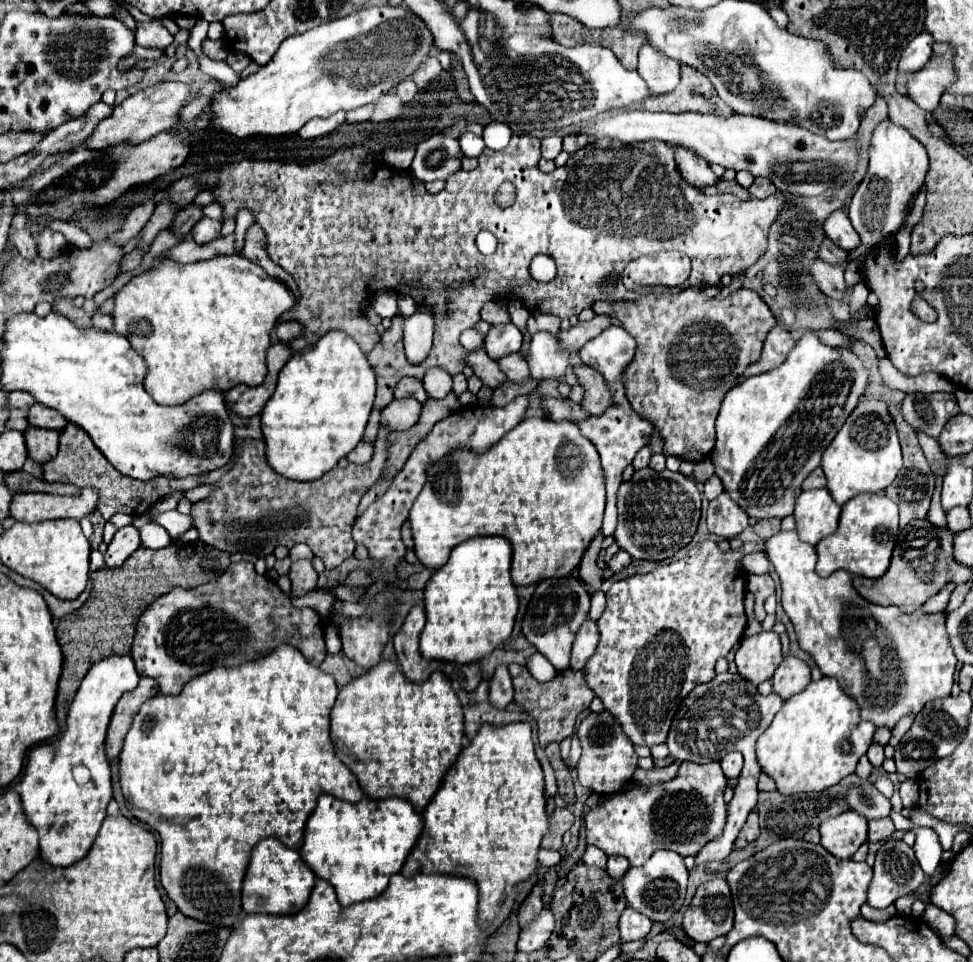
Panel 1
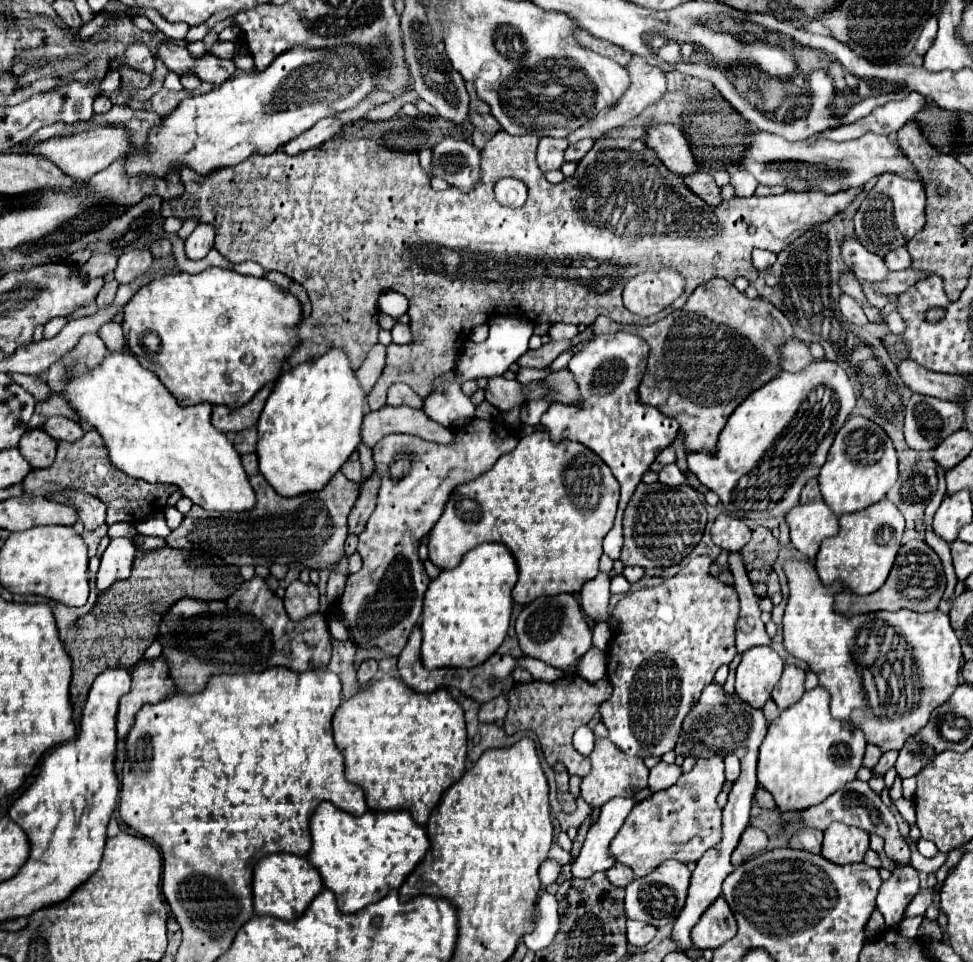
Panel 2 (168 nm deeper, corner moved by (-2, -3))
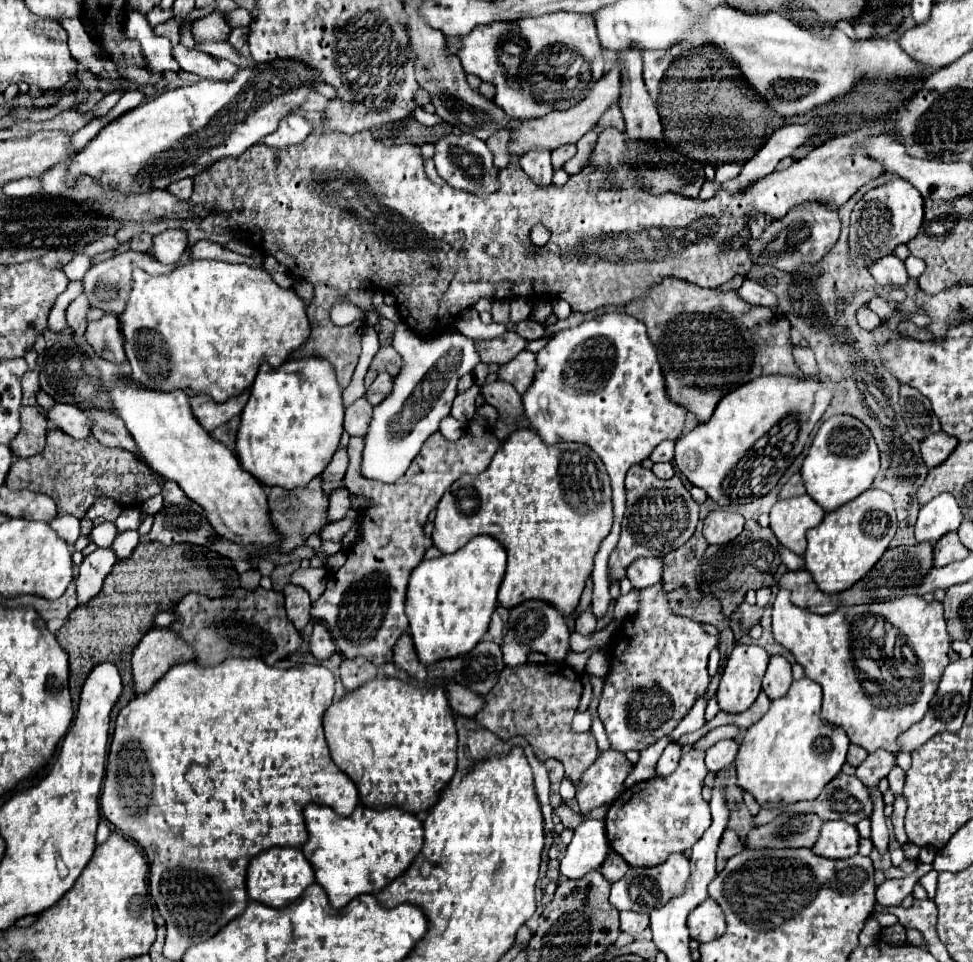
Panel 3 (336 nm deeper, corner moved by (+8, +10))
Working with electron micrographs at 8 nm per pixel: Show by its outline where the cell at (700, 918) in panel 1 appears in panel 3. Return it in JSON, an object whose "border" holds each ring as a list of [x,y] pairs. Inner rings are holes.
{"border":[[[712,898],[704,900],[694,912],[690,912],[688,928],[690,936],[698,942],[710,942],[722,936],[726,930],[722,908],[718,908],[718,904]]]}

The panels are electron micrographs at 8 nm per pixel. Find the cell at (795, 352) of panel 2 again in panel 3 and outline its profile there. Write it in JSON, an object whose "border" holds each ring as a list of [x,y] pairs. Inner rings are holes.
{"border":[[[794,346],[794,358],[796,358],[798,368],[800,368],[806,376],[814,376],[814,374],[818,374],[816,358],[814,358],[814,352],[812,352],[810,348],[800,348],[800,346]]]}

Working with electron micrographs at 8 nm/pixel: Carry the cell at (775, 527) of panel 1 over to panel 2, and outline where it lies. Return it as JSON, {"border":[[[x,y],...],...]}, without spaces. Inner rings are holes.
{"border":[[[758,527],[752,531],[752,539],[740,551],[744,557],[744,567],[748,571],[748,577],[758,597],[766,595],[766,573],[770,571],[772,563],[776,561],[778,549],[780,549],[780,543],[770,533],[770,529]]]}

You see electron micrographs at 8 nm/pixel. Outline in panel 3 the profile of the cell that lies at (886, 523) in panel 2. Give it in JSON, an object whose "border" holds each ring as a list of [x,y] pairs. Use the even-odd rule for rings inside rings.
{"border":[[[870,488],[852,502],[826,514],[816,528],[810,528],[806,532],[806,570],[810,570],[816,586],[822,592],[842,592],[860,578],[864,578],[864,574],[880,560],[896,534],[896,526],[898,520],[890,494]]]}

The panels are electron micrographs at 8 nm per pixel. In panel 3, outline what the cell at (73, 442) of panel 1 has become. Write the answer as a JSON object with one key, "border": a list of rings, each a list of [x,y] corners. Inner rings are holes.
{"border":[[[62,430],[48,432],[48,444],[42,454],[32,458],[16,458],[6,476],[6,486],[10,486],[10,490],[26,488],[48,494],[58,506],[58,516],[70,514],[76,518],[84,518],[100,494],[114,498],[124,506],[140,506],[150,496],[162,492],[160,478],[154,476],[146,464],[134,458],[134,454],[126,454],[126,450],[120,448],[106,448],[92,436],[86,440],[76,440],[66,436]]]}

